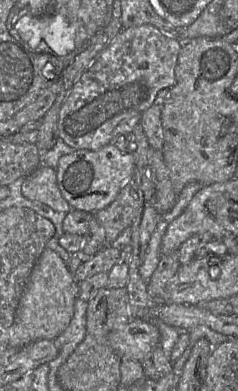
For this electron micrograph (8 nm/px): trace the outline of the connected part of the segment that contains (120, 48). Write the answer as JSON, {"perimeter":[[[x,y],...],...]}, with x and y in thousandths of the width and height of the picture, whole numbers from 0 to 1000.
{"perimeter":[[[643,64],[517,72],[349,184],[265,261],[244,297],[244,350],[315,384],[416,384],[475,363],[475,335],[517,307],[597,292],[664,235],[739,212],[735,171],[769,107],[710,95]]]}

